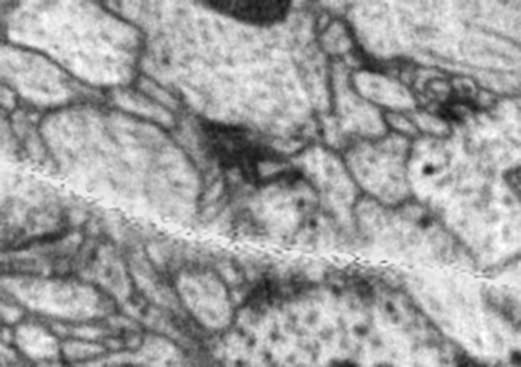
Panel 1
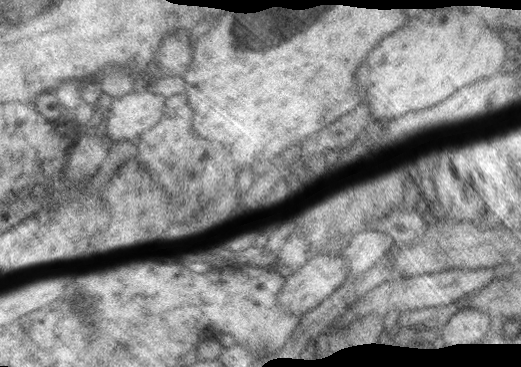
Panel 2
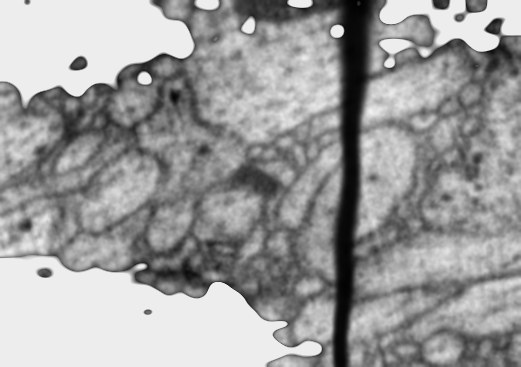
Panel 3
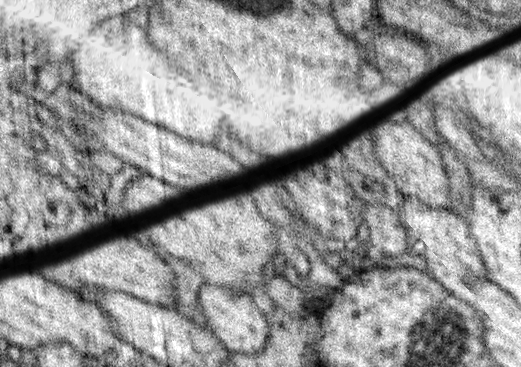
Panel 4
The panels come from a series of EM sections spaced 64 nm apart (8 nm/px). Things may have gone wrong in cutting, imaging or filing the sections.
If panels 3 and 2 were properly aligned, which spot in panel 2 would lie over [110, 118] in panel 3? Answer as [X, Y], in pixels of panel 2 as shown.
[105, 130]

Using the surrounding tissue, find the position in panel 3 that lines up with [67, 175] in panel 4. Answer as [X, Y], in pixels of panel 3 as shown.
[463, 134]

